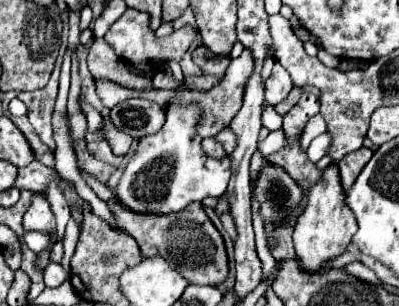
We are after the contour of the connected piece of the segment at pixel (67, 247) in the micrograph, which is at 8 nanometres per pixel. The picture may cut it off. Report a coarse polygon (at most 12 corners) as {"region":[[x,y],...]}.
{"region":[[71,218],[62,240],[61,267],[69,271],[75,253],[79,227]]}

